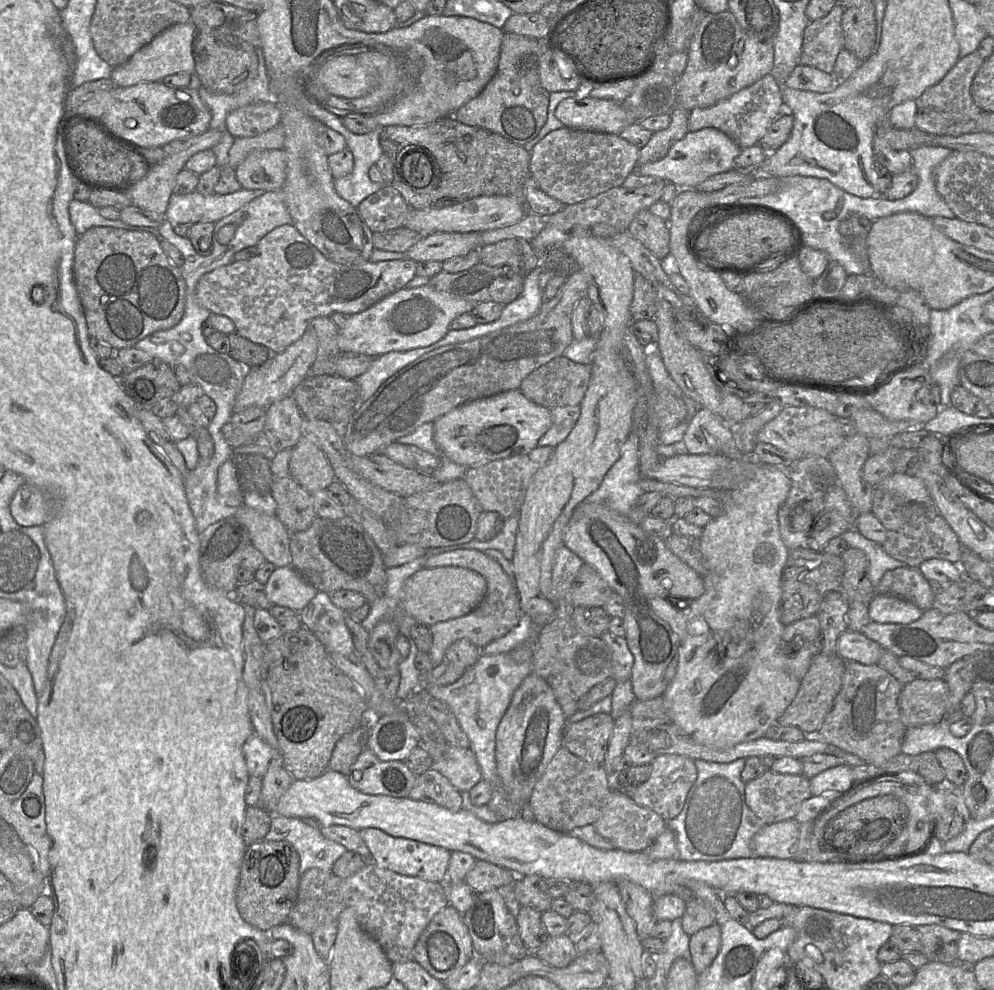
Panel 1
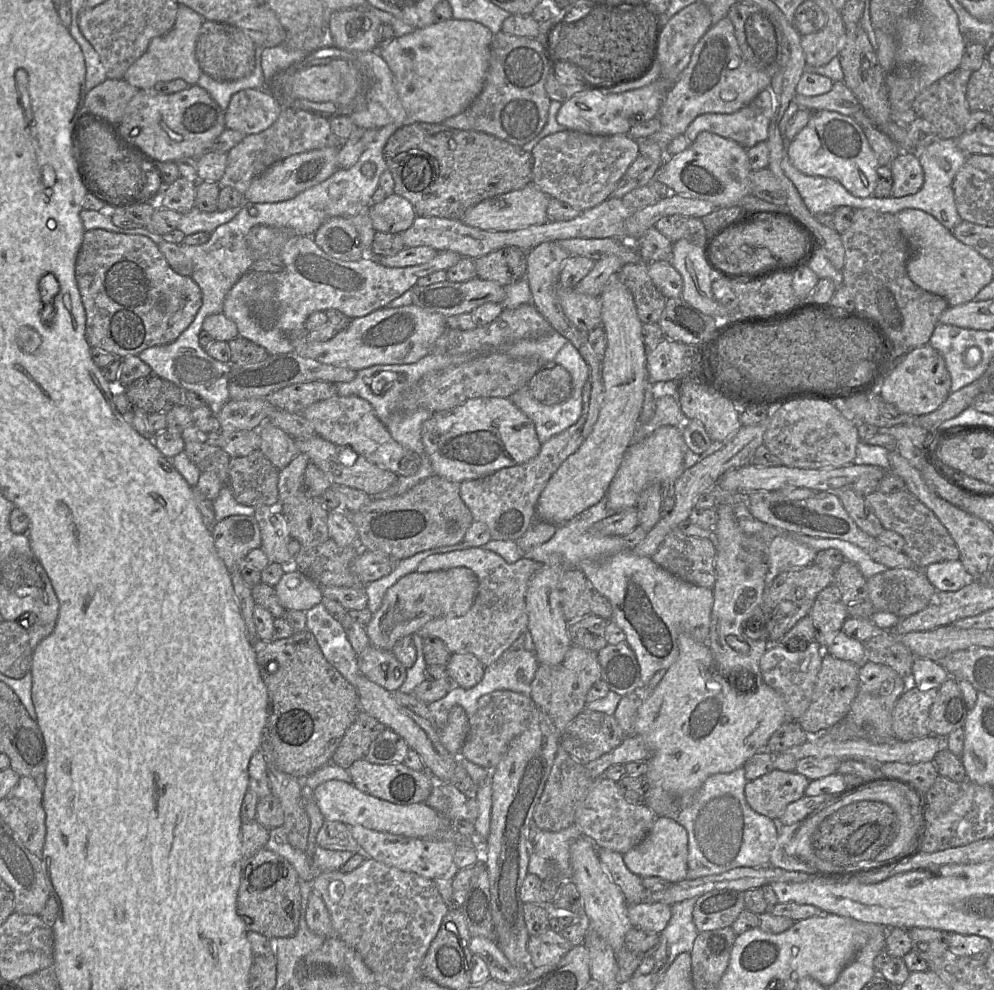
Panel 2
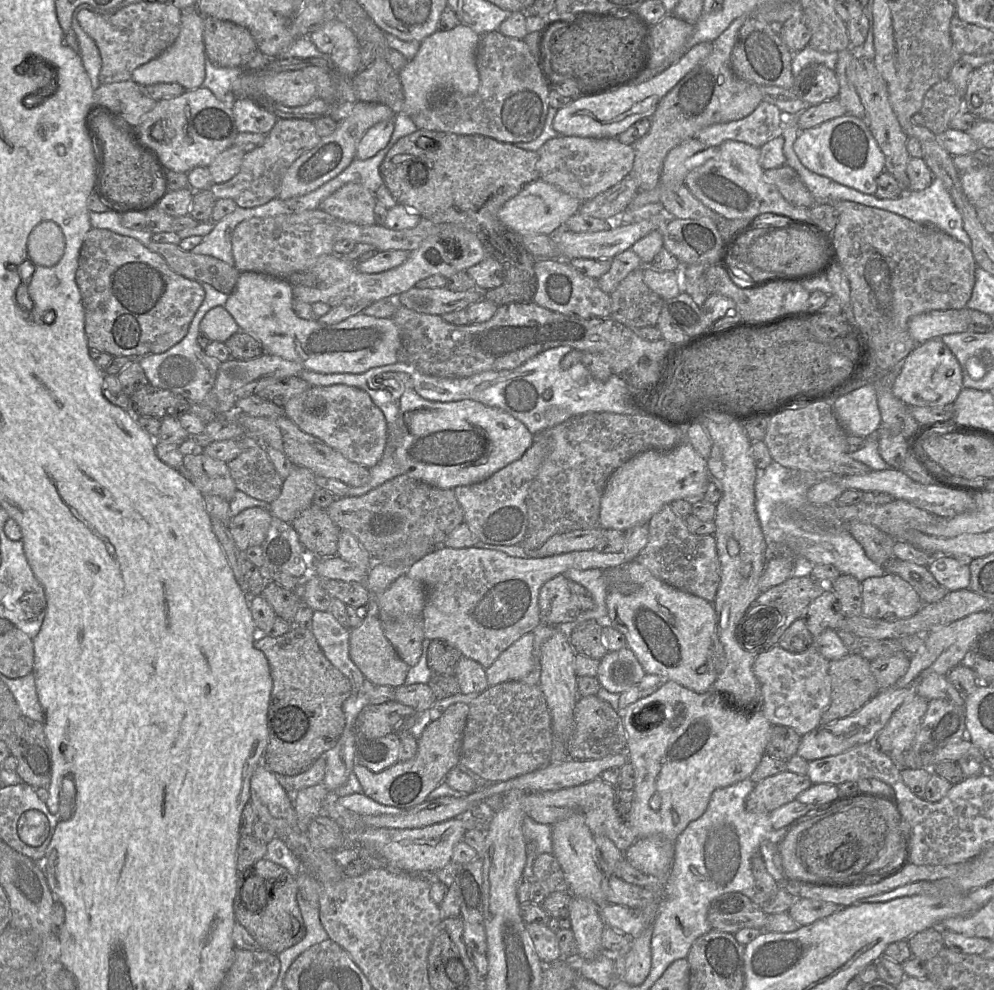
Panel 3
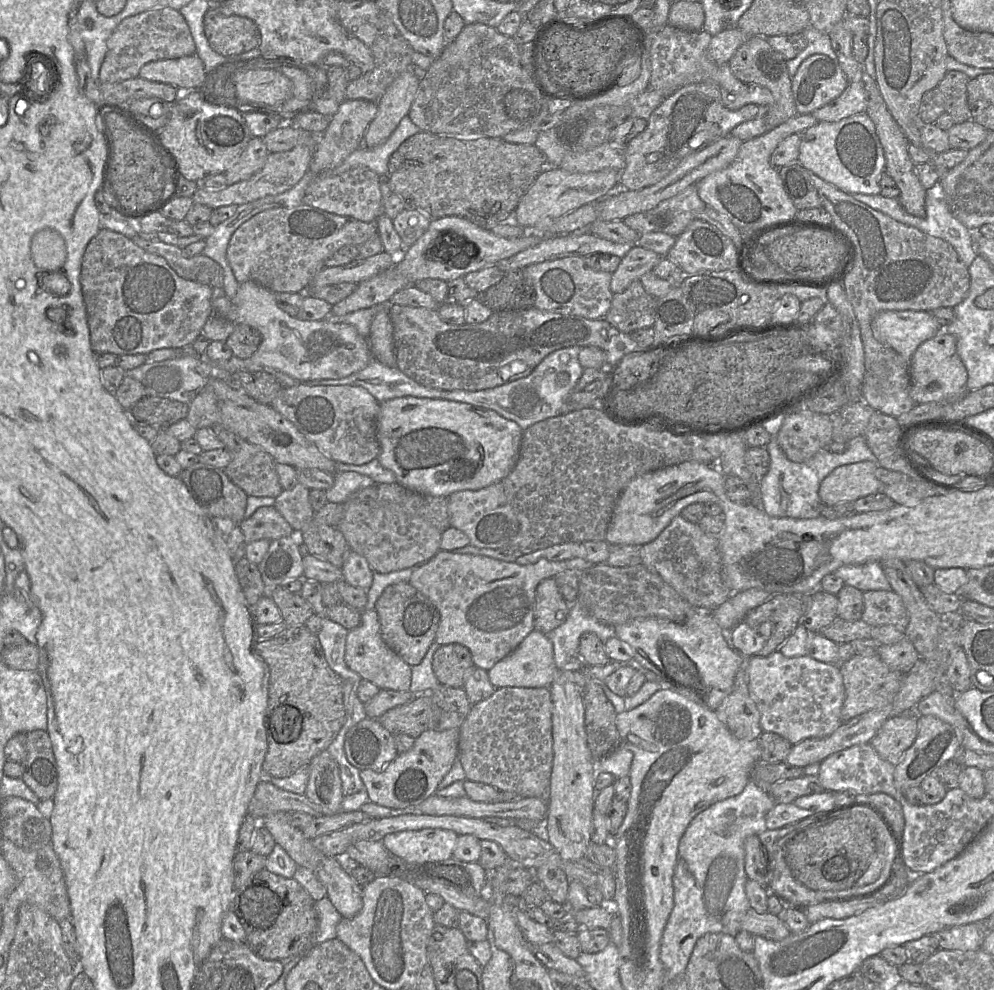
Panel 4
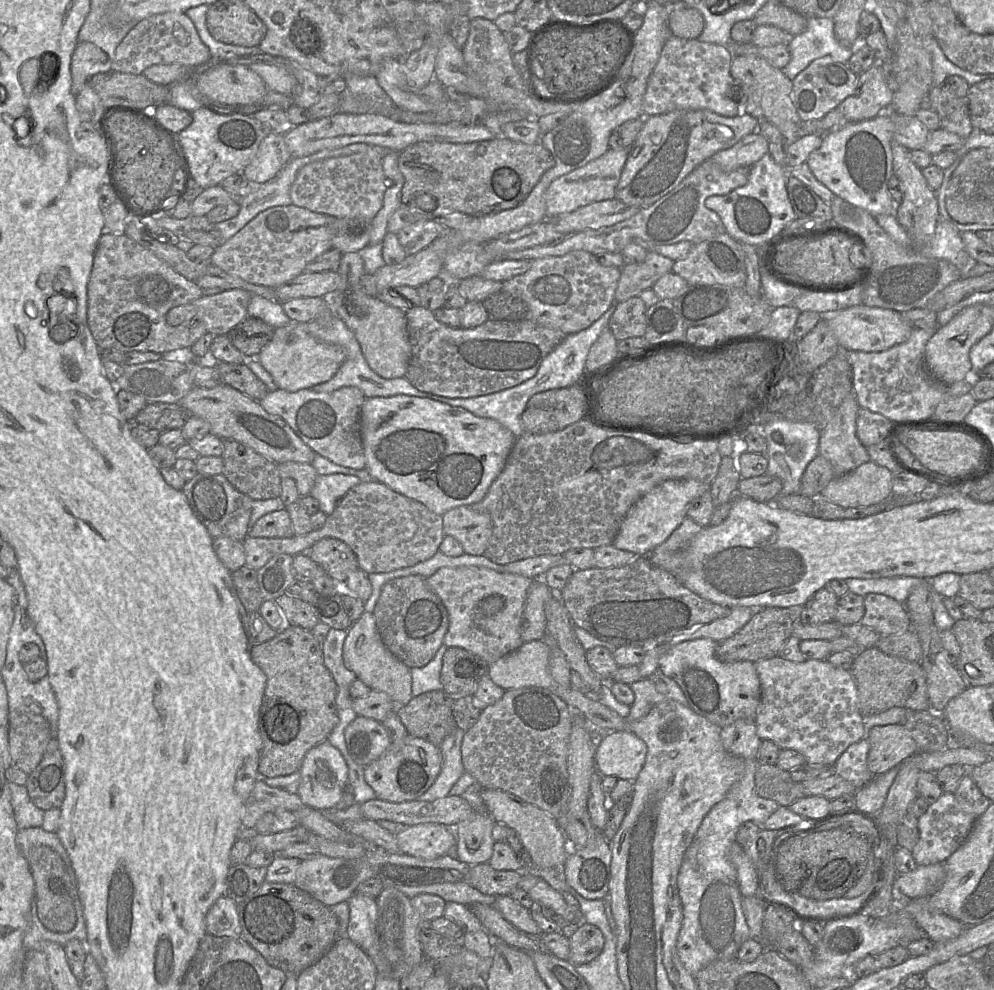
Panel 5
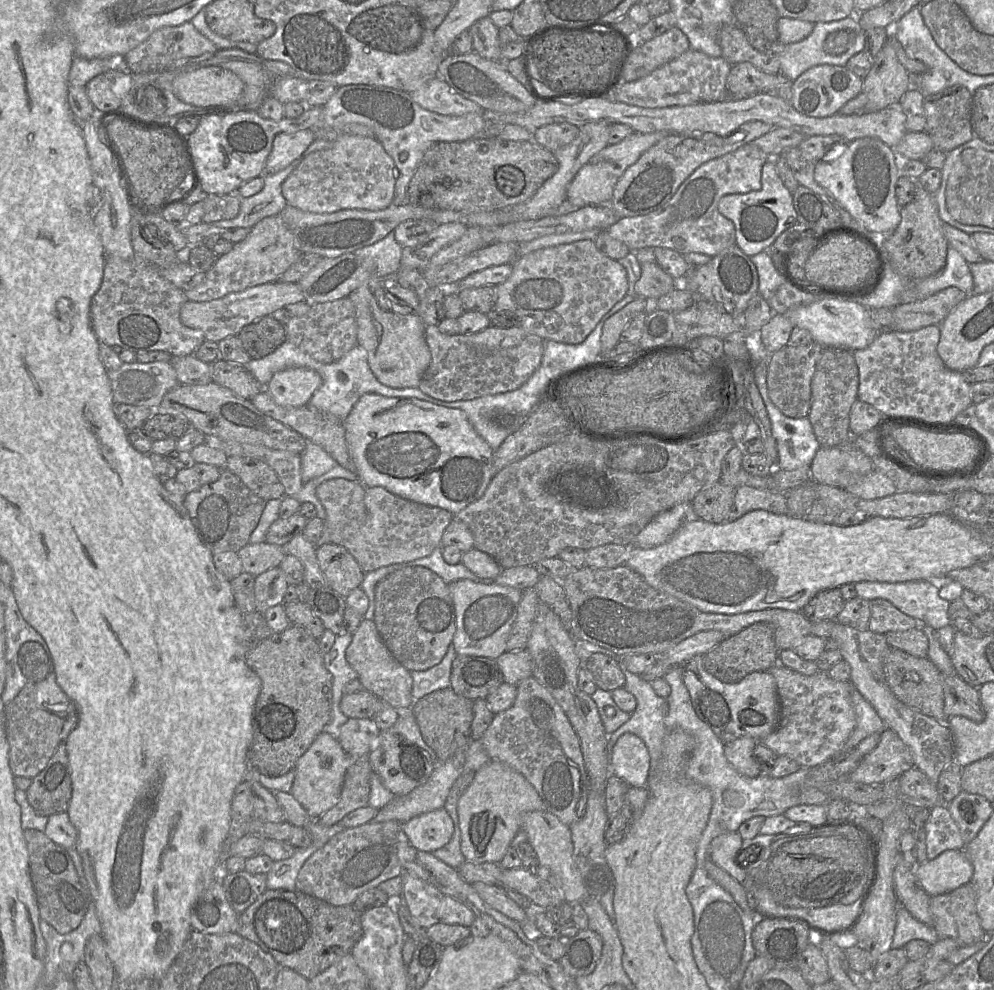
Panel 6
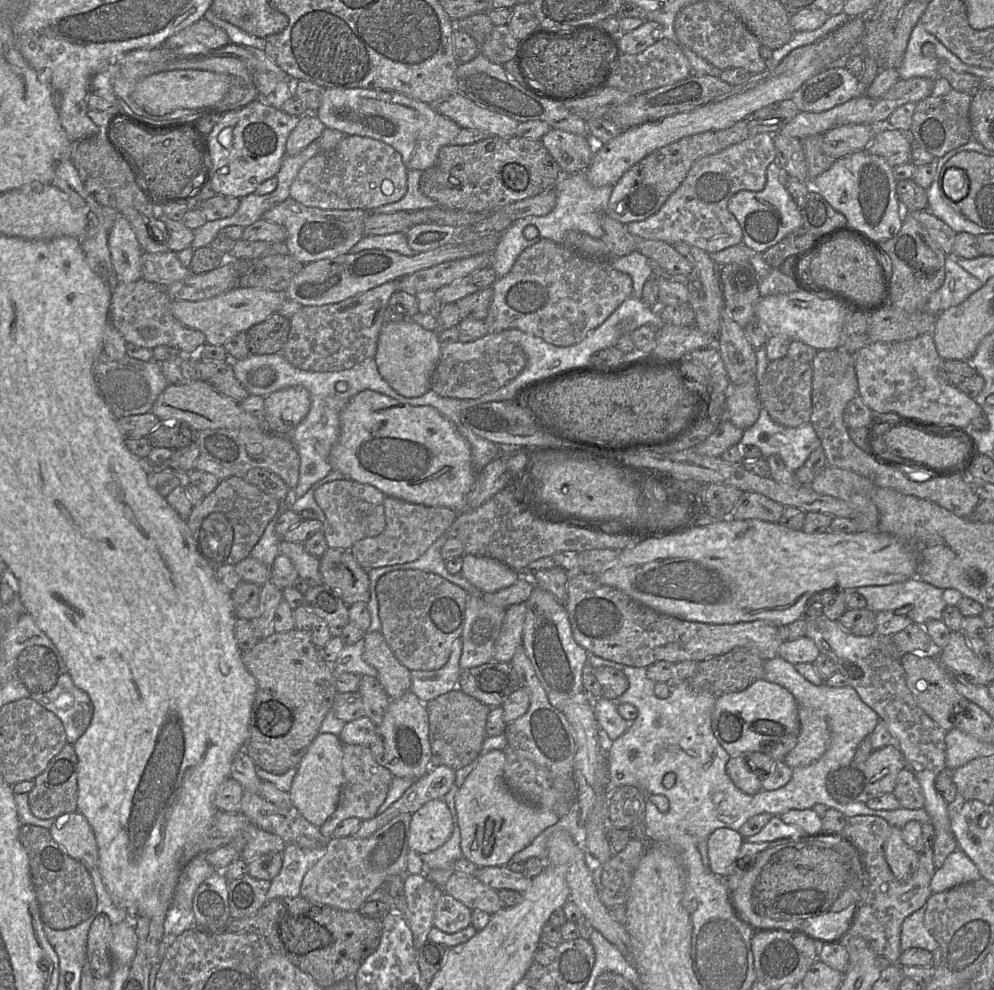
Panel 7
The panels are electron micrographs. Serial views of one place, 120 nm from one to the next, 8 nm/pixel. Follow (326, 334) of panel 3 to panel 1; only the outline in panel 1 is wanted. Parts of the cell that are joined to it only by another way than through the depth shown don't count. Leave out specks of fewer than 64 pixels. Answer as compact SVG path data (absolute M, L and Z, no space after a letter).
M428 285L404 287L366 310L350 315L339 330L338 346L341 353L360 353L371 357L426 347L445 336L453 319L471 312L475 306L475 303L437 291Z

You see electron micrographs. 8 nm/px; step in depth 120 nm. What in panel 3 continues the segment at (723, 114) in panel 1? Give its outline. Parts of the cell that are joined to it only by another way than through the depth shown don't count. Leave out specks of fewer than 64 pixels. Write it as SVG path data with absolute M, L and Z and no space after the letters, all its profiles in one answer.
M762 100L748 116L712 124L701 129L695 138L708 146L719 146L726 140L735 140L760 148L767 141L781 135L780 123L784 116L778 107Z

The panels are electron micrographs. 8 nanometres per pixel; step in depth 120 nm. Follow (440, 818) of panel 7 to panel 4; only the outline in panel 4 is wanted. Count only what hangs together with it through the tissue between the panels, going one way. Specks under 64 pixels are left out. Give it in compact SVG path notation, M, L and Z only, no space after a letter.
M425 828L390 833L381 842L393 856L410 863L427 863L452 857L457 838L452 830Z

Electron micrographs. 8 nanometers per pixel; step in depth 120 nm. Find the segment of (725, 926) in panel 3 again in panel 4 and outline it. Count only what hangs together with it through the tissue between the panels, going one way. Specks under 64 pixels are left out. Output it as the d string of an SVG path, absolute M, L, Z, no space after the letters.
M753 908L741 920L741 930L769 940L781 941L791 934L785 922L771 913L758 913Z

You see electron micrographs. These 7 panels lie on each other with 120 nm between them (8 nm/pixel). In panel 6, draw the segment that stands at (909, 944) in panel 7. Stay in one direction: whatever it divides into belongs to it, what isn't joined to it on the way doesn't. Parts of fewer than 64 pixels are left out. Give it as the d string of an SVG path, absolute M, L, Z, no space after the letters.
M902 905L896 911L896 925L891 947L903 948L911 940L924 940L930 945L938 941L938 935L933 926L928 926L916 918Z

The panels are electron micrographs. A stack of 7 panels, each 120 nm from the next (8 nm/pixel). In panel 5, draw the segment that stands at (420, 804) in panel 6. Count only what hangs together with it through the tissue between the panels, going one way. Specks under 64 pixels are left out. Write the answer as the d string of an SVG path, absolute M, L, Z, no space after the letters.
M456 727L440 745L441 768L430 788L417 800L433 801L448 796L449 791L464 773L461 744L464 731Z

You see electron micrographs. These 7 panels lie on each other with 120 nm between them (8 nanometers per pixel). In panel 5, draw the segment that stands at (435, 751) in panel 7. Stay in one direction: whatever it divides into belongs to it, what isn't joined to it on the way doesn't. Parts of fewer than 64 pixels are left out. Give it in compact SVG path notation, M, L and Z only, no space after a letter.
M433 690L414 696L402 706L397 706L396 714L404 725L408 735L422 738L440 747L443 740L457 727L453 716L453 697L443 690Z

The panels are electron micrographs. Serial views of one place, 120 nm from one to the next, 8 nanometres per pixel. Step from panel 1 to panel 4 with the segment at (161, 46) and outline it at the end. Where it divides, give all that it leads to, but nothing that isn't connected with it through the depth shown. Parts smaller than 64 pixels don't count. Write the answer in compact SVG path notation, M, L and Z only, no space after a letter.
M197 53L174 59L151 61L139 71L139 77L170 84L181 92L198 90L206 77L204 64Z

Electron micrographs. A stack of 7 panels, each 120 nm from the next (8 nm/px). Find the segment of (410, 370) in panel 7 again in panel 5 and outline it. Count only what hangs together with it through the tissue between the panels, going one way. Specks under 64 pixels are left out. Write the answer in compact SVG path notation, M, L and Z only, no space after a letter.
M358 252L343 254L337 271L341 282L329 296L330 307L354 333L368 365L378 375L387 379L404 377L411 359L406 311L363 291L360 279L365 273L364 263Z

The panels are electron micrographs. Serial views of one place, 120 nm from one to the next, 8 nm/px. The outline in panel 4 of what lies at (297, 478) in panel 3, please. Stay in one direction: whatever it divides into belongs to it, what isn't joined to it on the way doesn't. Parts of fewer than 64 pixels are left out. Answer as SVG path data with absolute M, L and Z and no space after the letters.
M298 482L292 489L283 489L275 498L274 507L295 533L300 532L313 520L315 511L310 504L309 492L310 489Z

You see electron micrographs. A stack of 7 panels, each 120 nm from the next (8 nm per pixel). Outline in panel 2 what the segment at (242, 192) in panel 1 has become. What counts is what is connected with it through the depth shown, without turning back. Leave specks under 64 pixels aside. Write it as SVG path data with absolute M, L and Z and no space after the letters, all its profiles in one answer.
M237 206L224 211L203 212L194 207L182 214L177 229L183 232L185 236L197 232L211 234L218 226L230 221L241 208L242 206Z

